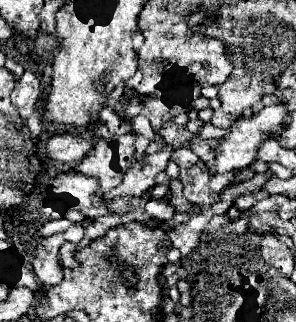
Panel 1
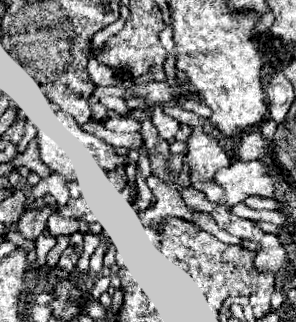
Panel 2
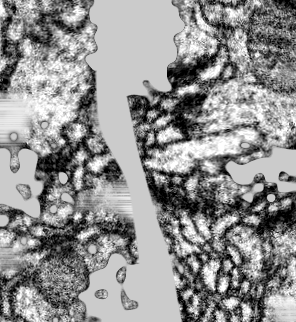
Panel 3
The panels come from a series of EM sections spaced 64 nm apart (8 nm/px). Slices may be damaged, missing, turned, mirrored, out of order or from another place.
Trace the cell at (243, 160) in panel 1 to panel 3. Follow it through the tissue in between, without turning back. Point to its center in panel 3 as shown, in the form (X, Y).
(180, 158)

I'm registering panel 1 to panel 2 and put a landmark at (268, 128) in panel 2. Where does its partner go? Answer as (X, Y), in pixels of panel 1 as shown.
(32, 132)

